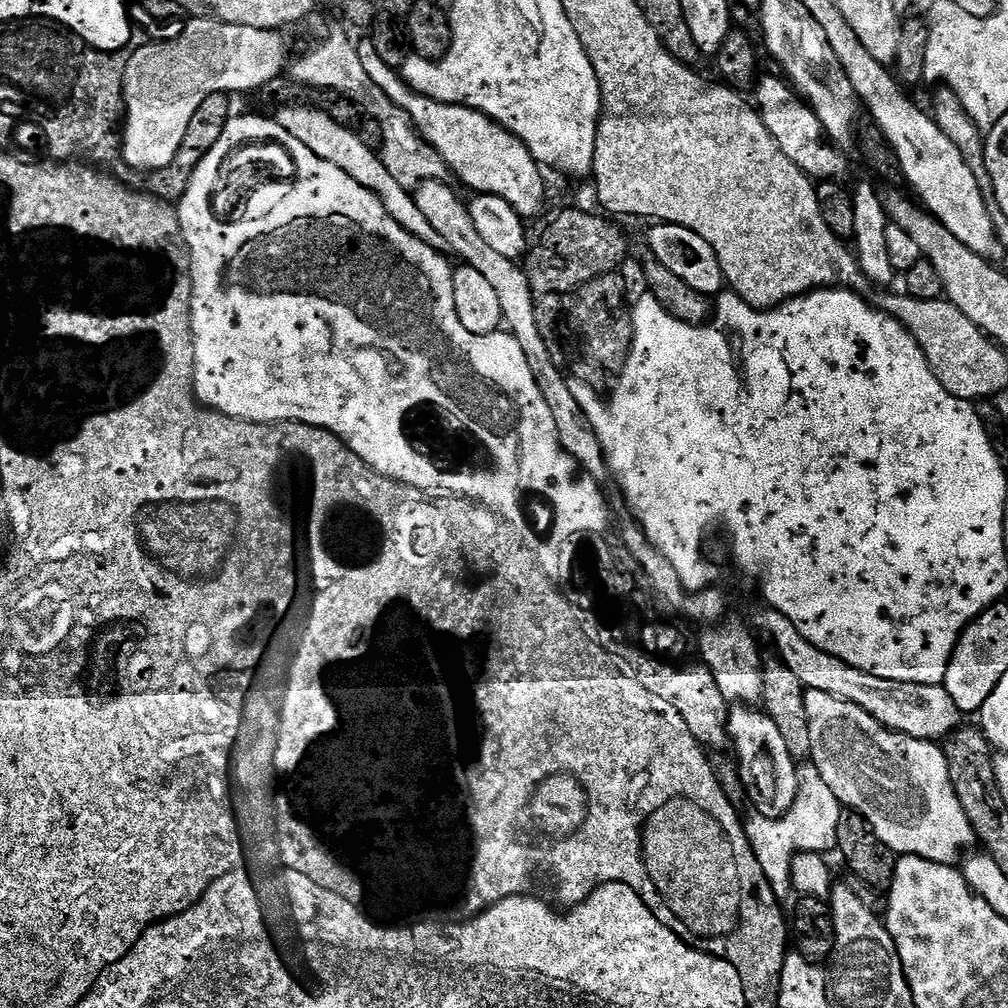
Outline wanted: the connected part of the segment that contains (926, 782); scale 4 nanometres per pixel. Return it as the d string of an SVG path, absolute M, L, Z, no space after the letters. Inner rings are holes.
M822 690L805 691L804 701L806 702L806 718L810 722L810 750L812 751L810 762L814 766L818 766L818 774L822 774L826 786L830 786L830 790L834 790L834 794L840 799L841 805L853 812L861 812L870 822L874 834L878 834L878 838L882 838L882 842L886 842L890 851L900 856L921 856L930 862L955 865L962 856L960 848L968 848L971 844L977 843L976 832L972 828L970 818L966 816L966 810L962 810L962 802L958 802L958 794L950 782L950 770L944 757L943 747L939 743L931 740L919 740L901 732L890 730L879 724L874 718L870 718L870 714L866 714L866 710L862 710L862 706L854 706L854 702L834 698L834 694L822 694Z

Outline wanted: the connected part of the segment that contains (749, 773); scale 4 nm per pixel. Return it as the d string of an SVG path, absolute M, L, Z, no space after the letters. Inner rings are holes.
M736 706L728 713L728 738L730 748L741 760L740 780L748 791L753 811L771 820L784 816L797 796L797 761L792 759L790 750L786 750L786 742L778 726L774 726L768 713L763 710Z

